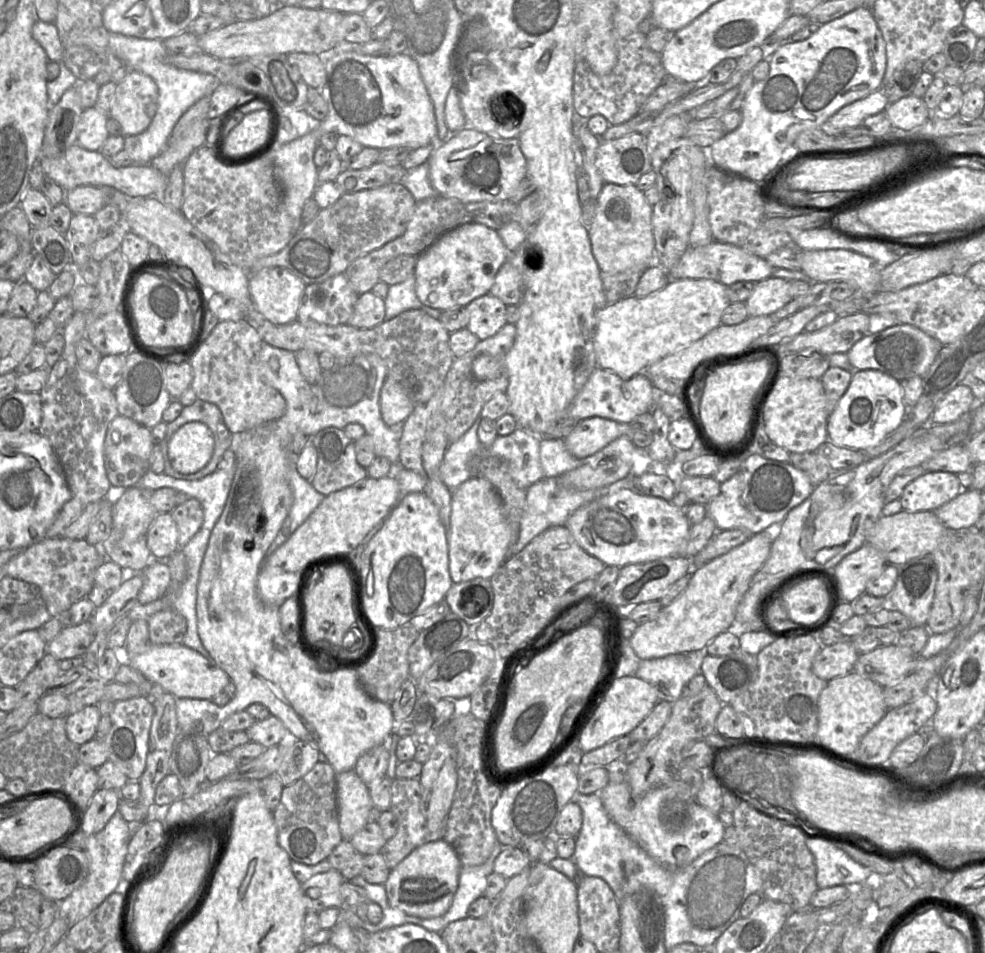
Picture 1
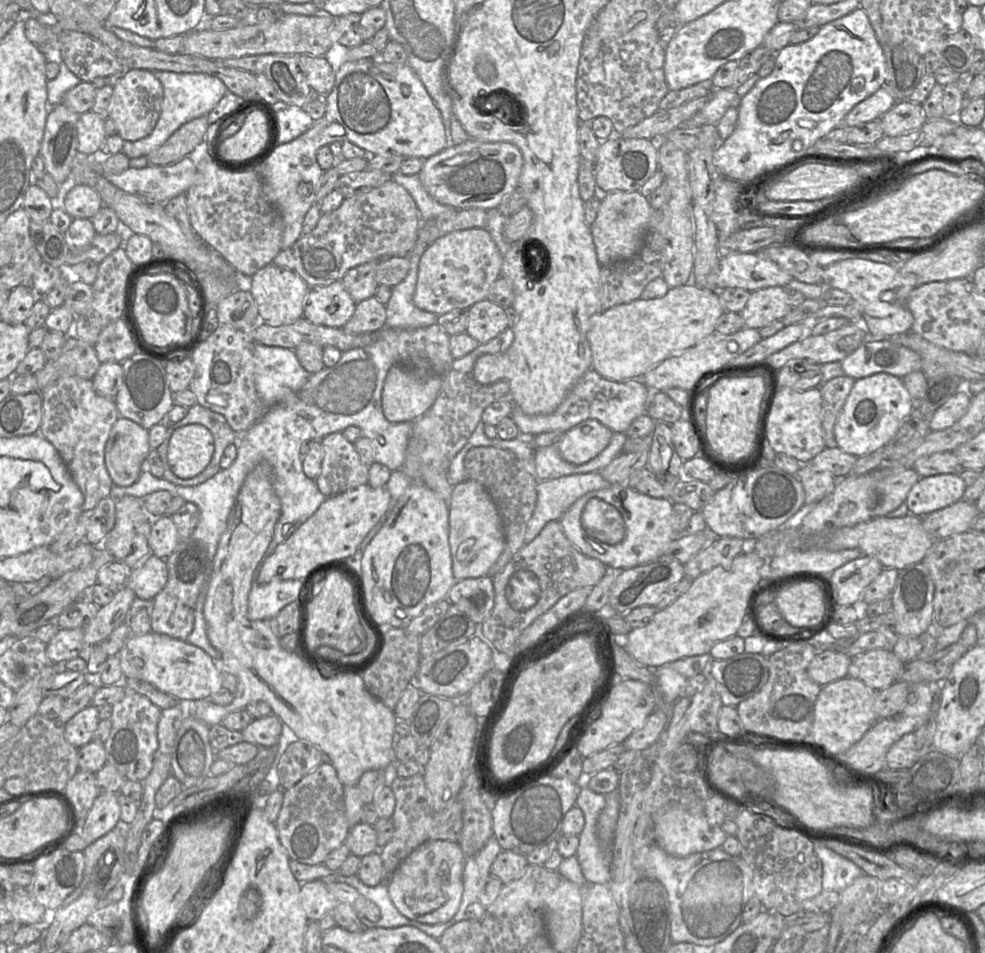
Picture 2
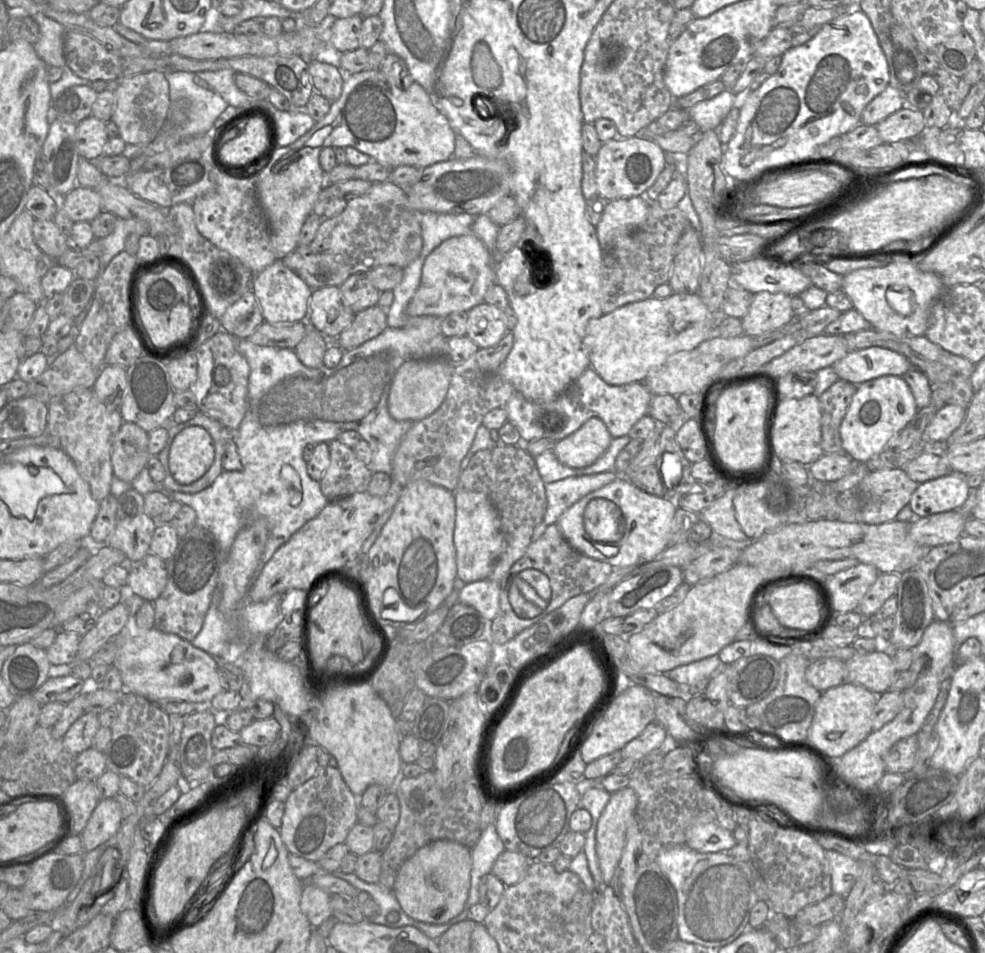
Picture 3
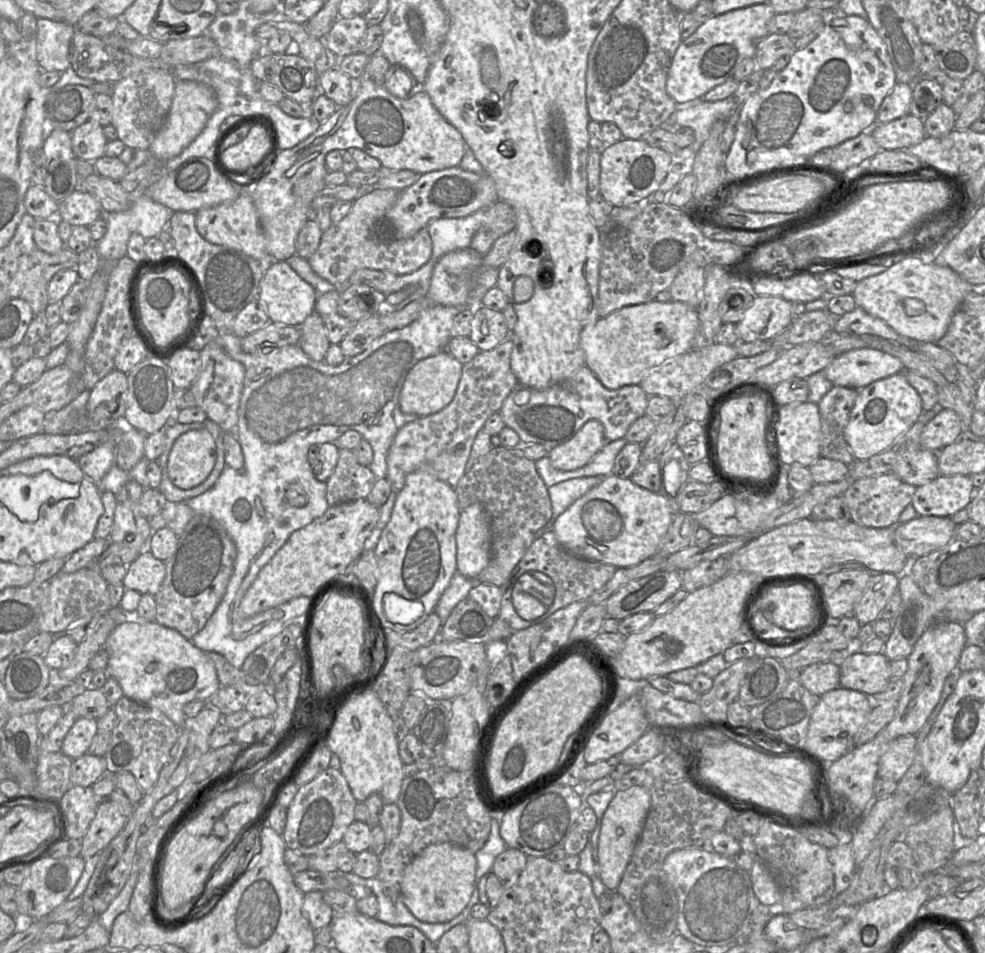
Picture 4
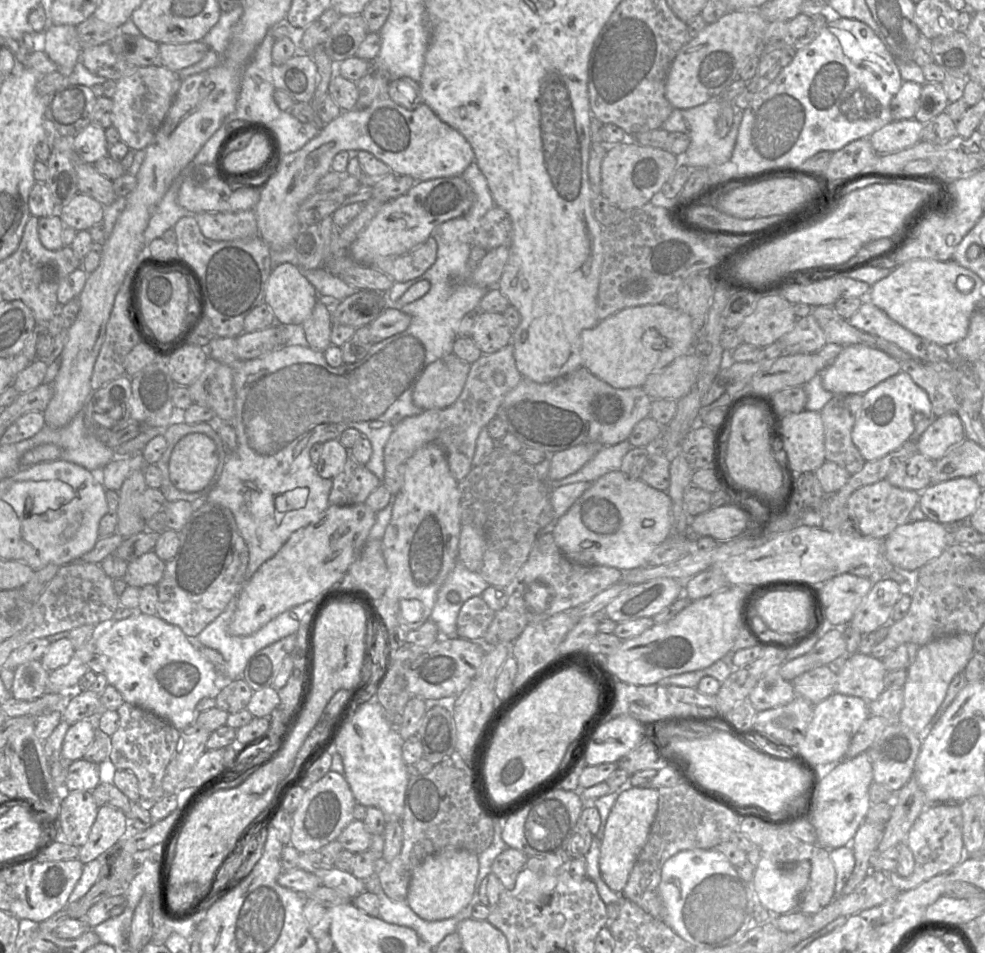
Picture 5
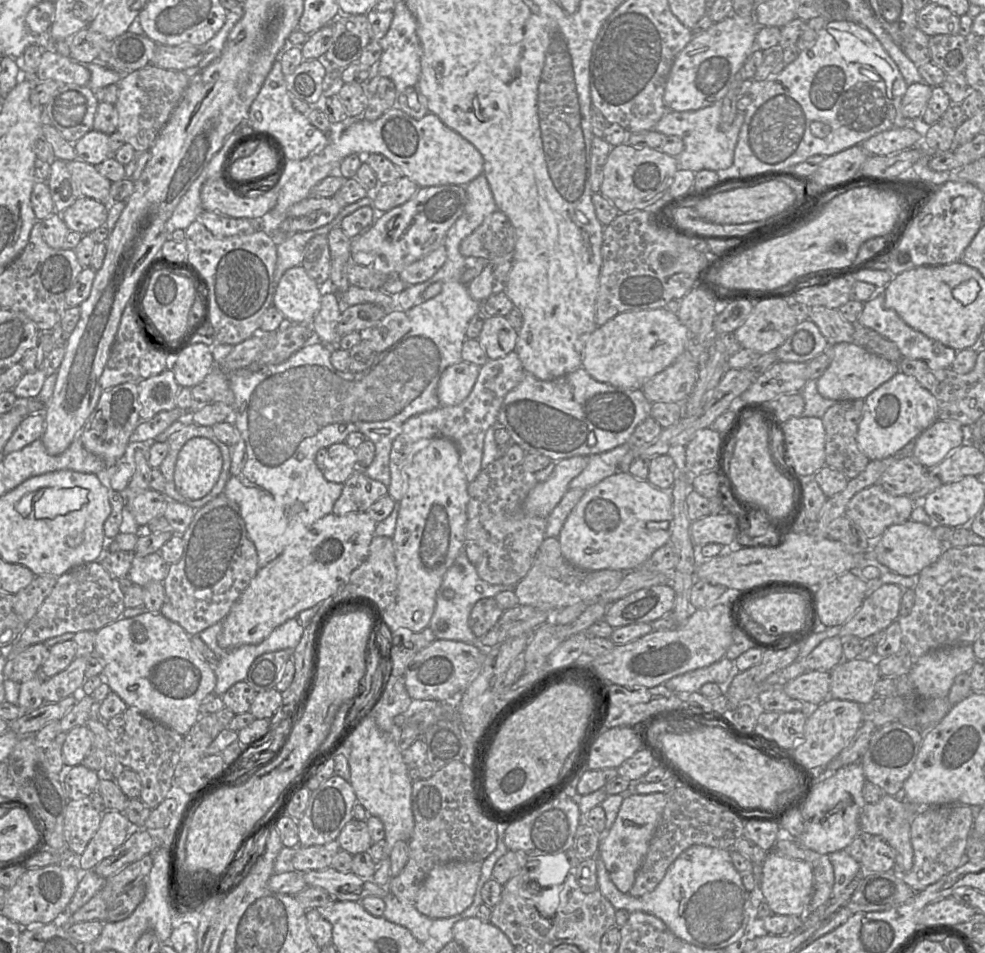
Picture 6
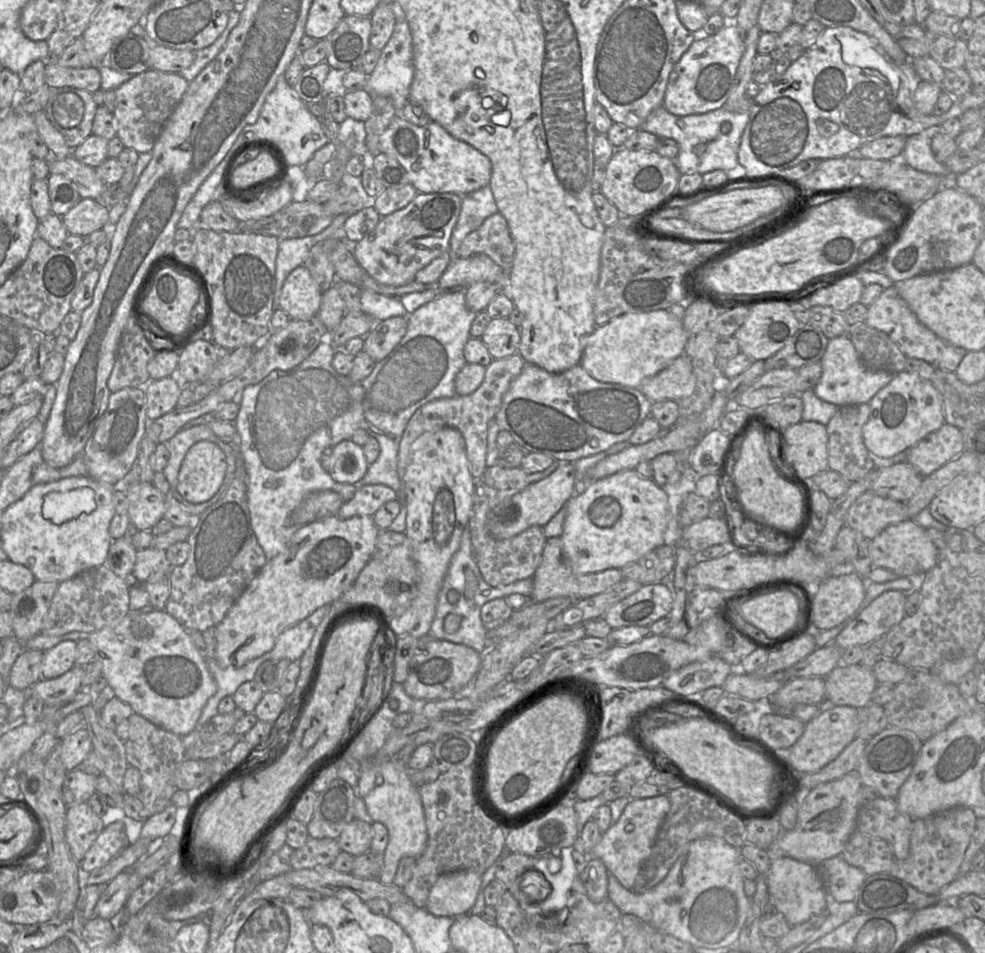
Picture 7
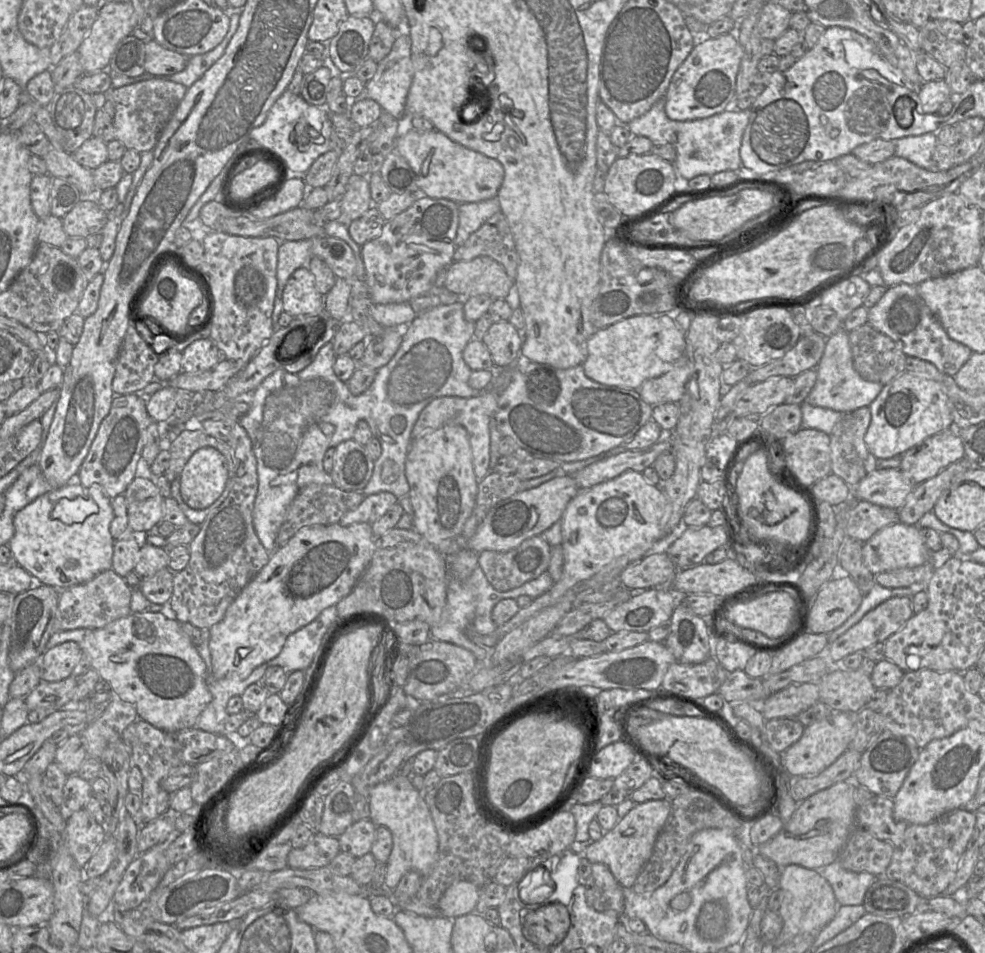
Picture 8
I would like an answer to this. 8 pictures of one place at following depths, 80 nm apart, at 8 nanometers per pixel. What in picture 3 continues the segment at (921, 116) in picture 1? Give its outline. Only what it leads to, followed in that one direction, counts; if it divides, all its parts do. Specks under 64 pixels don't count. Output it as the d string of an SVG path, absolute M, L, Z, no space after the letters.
M905 105L875 125L883 143L918 138L925 130L921 110Z

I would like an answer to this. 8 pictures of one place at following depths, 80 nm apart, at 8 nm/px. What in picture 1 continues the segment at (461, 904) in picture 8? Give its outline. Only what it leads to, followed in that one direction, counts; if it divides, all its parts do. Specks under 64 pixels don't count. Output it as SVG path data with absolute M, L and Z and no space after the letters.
M445 840L428 842L405 857L390 870L385 890L389 904L408 915L429 919L444 915L450 908L458 888L461 864Z

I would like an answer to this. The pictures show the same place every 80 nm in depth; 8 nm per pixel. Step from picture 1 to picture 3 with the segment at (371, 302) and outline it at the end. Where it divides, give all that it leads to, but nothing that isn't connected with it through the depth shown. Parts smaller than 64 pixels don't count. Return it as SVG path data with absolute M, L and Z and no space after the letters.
M375 305L355 314L352 324L335 340L337 345L347 351L378 336L388 327L386 309Z

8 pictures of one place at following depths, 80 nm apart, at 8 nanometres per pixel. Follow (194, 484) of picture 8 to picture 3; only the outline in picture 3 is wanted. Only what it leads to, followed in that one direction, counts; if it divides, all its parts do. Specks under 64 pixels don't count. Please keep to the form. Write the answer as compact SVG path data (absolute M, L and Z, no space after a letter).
M199 426L179 432L170 447L169 469L172 477L182 485L199 480L211 467L215 445L211 435Z

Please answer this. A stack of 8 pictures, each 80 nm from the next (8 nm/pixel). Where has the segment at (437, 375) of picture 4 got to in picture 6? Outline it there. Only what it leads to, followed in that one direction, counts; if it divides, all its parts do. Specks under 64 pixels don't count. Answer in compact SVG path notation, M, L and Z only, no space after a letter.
M462 360L446 368L437 387L440 406L460 404L473 389L480 367L477 364Z

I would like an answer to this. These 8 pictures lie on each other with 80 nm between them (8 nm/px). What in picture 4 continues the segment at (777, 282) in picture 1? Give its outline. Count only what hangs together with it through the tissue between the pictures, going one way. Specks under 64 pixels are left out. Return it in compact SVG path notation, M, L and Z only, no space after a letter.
M756 296L736 325L741 342L754 342L774 338L788 328L792 321L791 302L775 296Z

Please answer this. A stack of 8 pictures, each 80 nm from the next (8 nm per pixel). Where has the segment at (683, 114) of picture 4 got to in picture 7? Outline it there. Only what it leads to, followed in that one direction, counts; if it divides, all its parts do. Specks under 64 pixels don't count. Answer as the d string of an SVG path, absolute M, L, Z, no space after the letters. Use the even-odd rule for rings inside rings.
M660 106L649 115L640 129L658 138L674 139L679 144L679 152L674 160L681 174L704 174L713 170L730 170L739 164L737 153L749 118L749 111L731 112L725 107L703 114L677 116ZM724 122L732 125L728 133L721 131Z

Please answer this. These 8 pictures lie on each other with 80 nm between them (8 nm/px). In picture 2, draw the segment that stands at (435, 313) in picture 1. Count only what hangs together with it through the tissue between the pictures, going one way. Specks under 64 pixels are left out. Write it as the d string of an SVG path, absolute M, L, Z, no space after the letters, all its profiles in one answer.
M410 252L407 256L410 261L410 269L402 282L392 287L391 297L386 307L386 327L398 329L425 328L437 323L436 314L421 310L413 303L416 289L419 262L416 252Z

